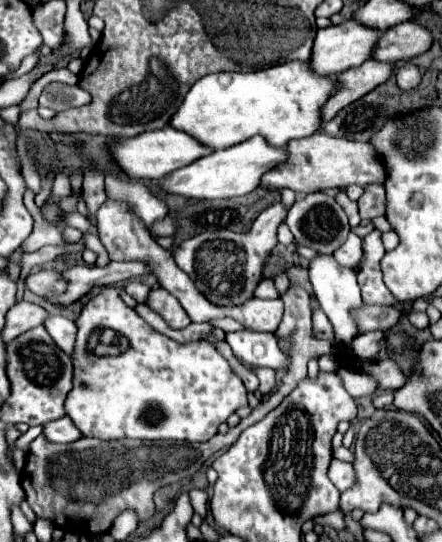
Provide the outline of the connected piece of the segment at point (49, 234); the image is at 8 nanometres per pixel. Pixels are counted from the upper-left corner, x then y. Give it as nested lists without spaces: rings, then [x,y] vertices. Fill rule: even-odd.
[[[27,188],[25,191],[25,207],[27,211],[31,213],[31,217],[35,219],[35,227],[33,227],[33,233],[29,235],[29,239],[25,243],[21,243],[19,249],[23,249],[23,253],[31,253],[31,251],[37,251],[39,247],[43,245],[63,245],[61,241],[61,229],[55,227],[55,225],[47,225],[43,215],[39,213],[39,207],[35,205],[33,201],[35,193],[31,189]]]

